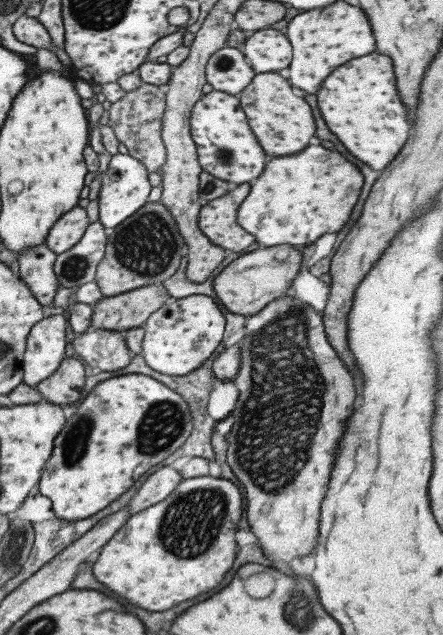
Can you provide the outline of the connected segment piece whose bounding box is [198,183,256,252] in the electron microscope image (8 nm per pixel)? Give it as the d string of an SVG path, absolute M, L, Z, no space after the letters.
M251 183L239 184L226 194L201 206L199 227L216 246L240 252L256 242L255 236L237 223L238 207L248 196L250 189Z

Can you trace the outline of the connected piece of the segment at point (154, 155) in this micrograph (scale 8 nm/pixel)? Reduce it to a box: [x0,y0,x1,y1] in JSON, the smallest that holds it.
[107,82,168,172]

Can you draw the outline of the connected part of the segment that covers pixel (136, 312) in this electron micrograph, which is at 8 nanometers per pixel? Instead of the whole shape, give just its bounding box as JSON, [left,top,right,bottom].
[91,284,169,331]

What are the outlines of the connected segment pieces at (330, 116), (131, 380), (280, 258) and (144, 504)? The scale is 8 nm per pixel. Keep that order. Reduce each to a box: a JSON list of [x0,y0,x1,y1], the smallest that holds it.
[[316,52,412,171],[38,373,193,521],[212,243,303,316],[127,465,184,515]]

